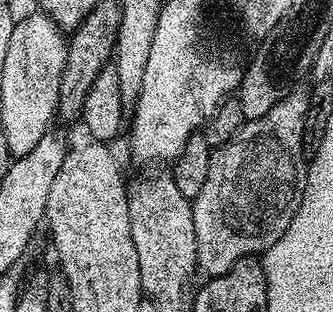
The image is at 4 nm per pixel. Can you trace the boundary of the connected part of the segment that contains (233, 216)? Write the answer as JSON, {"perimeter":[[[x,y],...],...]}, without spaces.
{"perimeter":[[[294,90],[285,96],[263,118],[246,120],[245,125],[226,144],[220,144],[211,154],[211,167],[203,190],[192,200],[197,266],[206,277],[227,274],[235,262],[244,256],[263,254],[291,226],[305,193],[305,179],[309,173],[305,147],[305,119],[309,109],[309,97],[303,91]]]}

